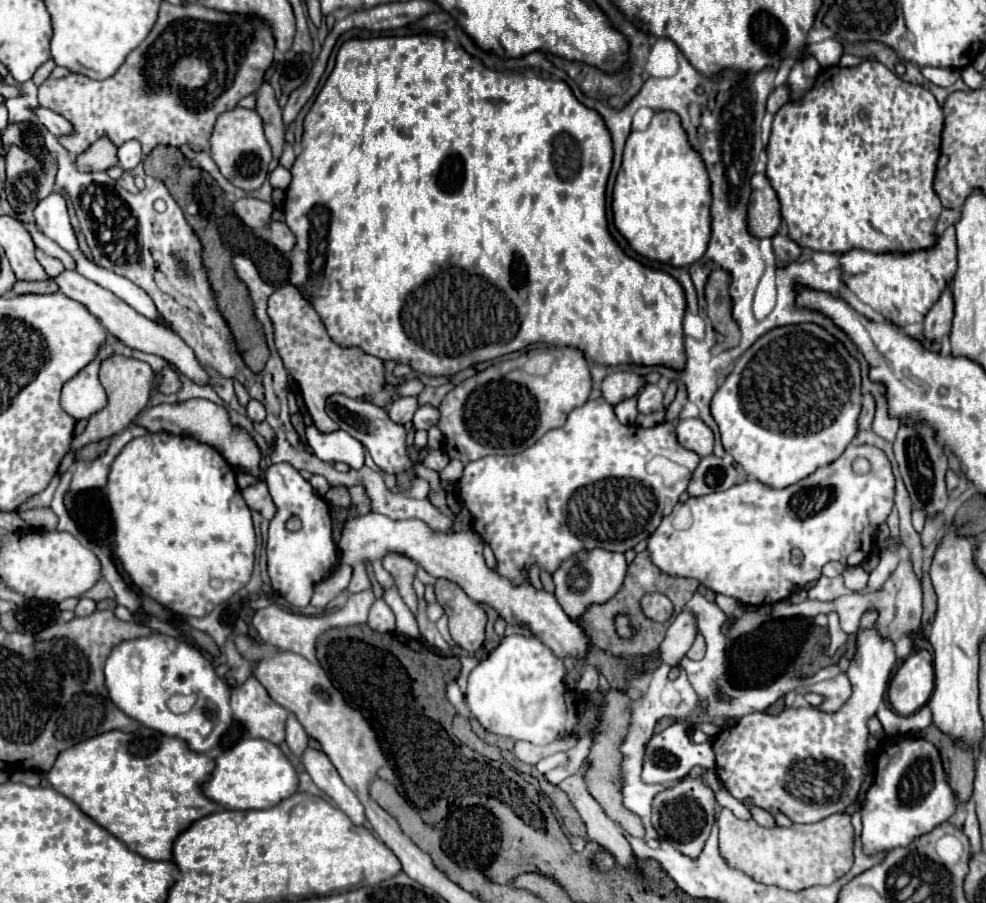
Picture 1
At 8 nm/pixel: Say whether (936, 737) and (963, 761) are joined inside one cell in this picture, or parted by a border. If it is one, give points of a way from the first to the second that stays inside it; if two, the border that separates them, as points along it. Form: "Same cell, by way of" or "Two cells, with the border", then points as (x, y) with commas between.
Same cell, by way of (947, 750)

